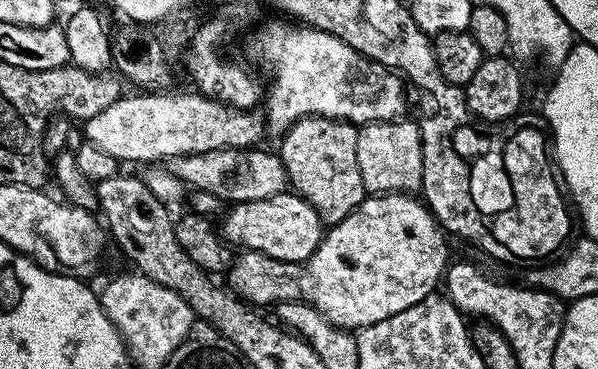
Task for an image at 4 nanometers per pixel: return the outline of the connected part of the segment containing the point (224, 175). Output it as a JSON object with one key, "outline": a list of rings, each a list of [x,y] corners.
{"outline":[[[264,147],[250,149],[219,149],[198,155],[169,157],[166,162],[167,172],[173,173],[185,186],[210,191],[218,195],[225,203],[237,201],[257,201],[270,199],[285,192],[289,184],[288,172],[280,162],[279,152],[267,153]]]}

